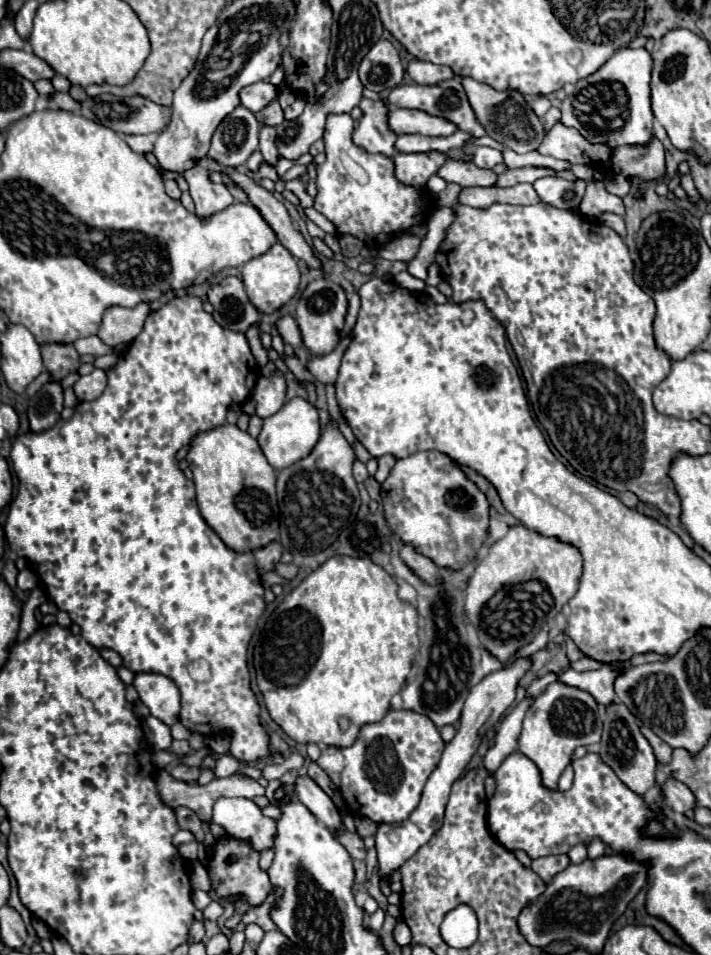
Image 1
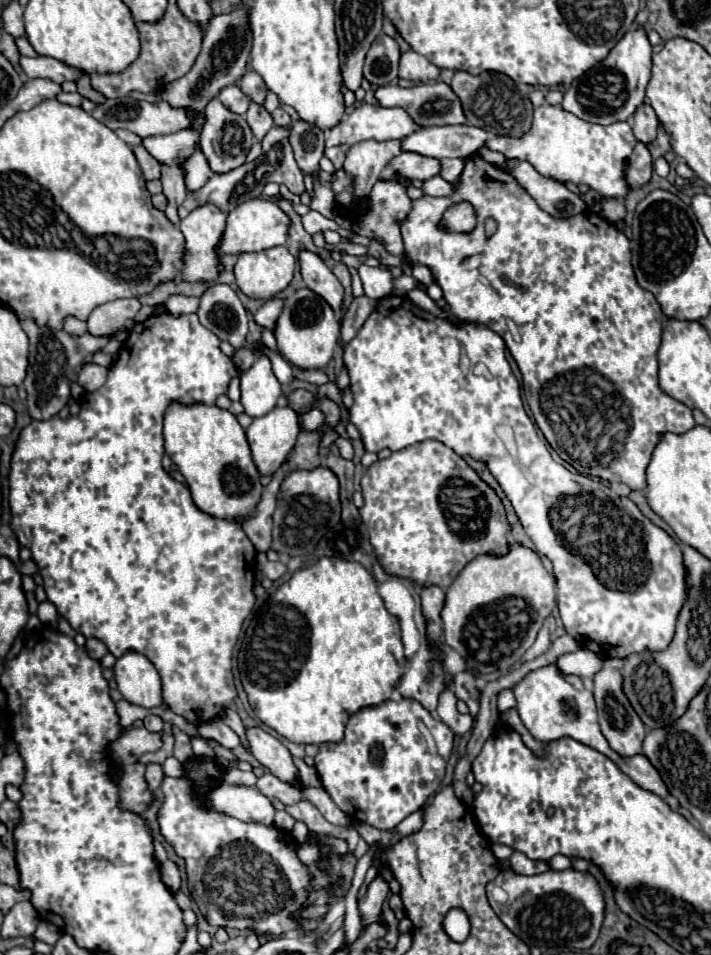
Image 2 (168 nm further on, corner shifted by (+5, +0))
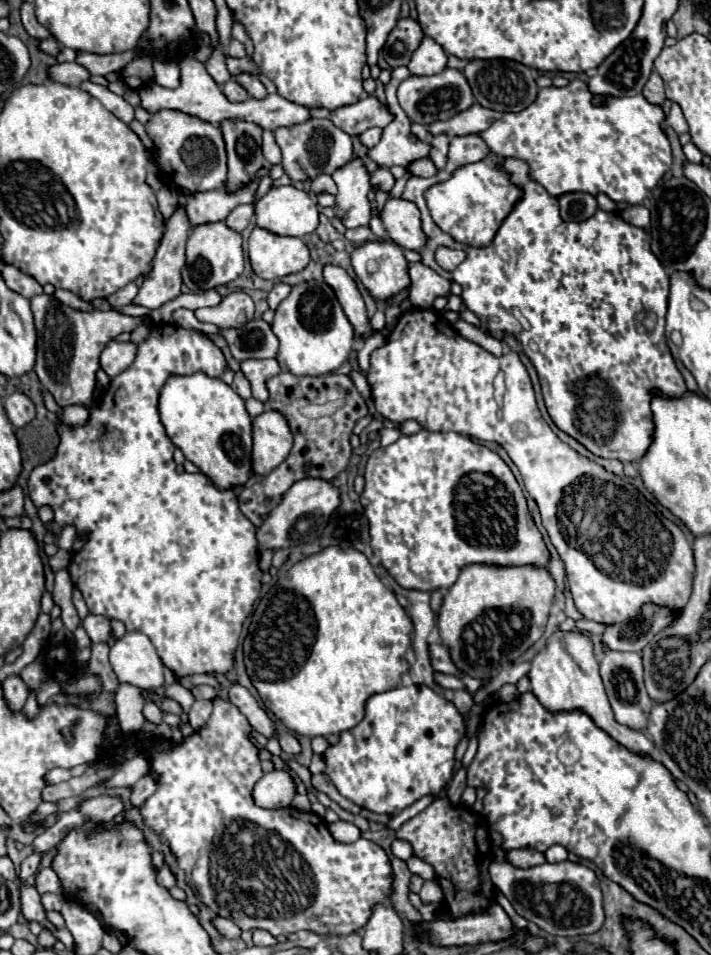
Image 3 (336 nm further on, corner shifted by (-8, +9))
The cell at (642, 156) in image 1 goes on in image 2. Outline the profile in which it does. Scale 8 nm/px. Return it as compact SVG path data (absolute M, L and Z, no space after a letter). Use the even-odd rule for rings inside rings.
M643 104L631 120L633 134L643 144L651 144L657 138L657 126L659 126L659 120L649 104Z

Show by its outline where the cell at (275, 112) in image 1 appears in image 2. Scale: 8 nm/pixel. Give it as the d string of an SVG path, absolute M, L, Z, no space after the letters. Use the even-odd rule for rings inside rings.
M249 72L249 74L245 74L241 80L239 80L239 86L241 86L241 90L253 100L253 102L257 102L257 104L265 104L265 94L267 94L267 86L265 86L265 82L263 82L263 78L259 76L259 74L255 74L255 72Z

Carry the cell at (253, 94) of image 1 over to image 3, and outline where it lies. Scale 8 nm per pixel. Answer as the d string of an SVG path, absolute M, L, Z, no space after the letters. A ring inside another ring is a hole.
M226 81L222 87L222 93L228 97L228 101L246 101L248 99L248 91L244 87L240 87L236 81Z

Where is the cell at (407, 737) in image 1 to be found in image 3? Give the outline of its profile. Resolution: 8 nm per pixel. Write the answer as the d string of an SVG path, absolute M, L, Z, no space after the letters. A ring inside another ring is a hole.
M426 685L396 687L384 693L376 693L366 701L364 719L352 731L344 731L336 745L326 749L326 775L332 779L336 789L358 807L372 813L396 815L430 791L432 795L438 795L446 787L448 779L452 779L454 751L462 739L462 733L464 719L460 711L452 701L444 699L438 691Z

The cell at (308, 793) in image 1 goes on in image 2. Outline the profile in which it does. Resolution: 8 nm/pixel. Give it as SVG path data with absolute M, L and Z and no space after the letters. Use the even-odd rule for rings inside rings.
M249 728L247 738L249 738L249 744L251 744L253 756L271 774L275 774L281 782L287 782L291 786L297 786L297 788L303 786L303 780L299 776L297 766L293 764L289 750L277 738L273 738L271 734L267 734L261 728Z

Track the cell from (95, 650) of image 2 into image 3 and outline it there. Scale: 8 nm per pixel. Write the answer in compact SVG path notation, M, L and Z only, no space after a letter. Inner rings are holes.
M88 613L86 619L82 621L82 627L86 629L88 637L92 639L92 643L100 643L100 641L108 641L108 635L110 635L110 621L102 615L92 615Z

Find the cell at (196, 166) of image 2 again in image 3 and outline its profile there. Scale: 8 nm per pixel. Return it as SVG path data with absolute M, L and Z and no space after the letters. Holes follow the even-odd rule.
M162 109L152 113L150 121L146 123L146 133L154 143L154 151L148 151L148 157L158 167L160 179L166 185L198 193L220 189L226 183L226 149L218 125L182 111Z

